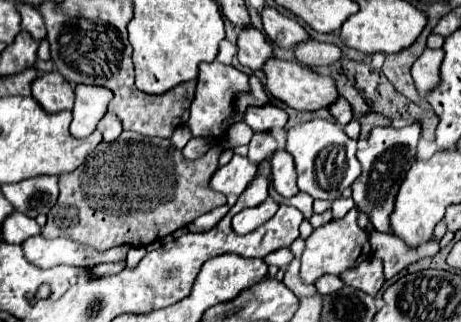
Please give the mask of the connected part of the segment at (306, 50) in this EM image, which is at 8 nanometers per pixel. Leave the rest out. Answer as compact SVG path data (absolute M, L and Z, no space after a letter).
M307 40L295 46L295 58L305 66L327 66L341 58L341 50L333 44Z

